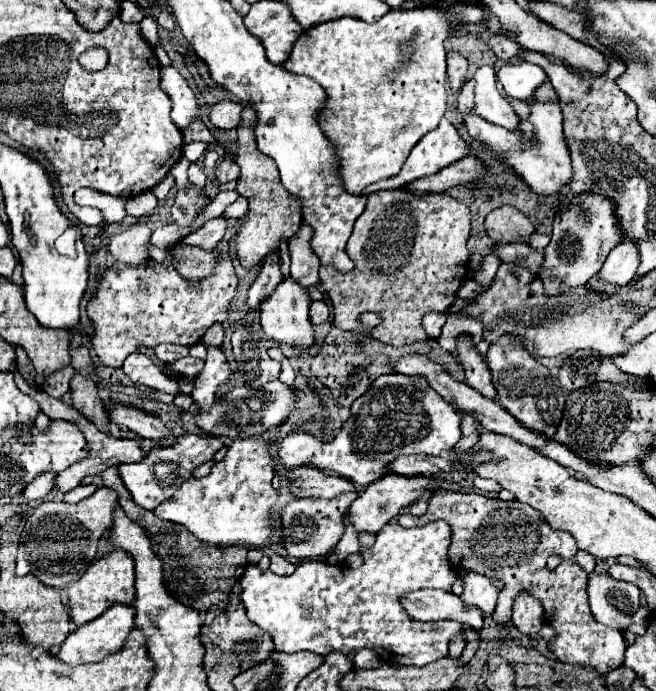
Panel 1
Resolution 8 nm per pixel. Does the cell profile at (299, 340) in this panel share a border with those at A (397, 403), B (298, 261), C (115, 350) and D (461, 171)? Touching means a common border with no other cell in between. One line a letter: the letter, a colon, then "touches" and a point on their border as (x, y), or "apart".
A: apart
B: touches (298, 285)
C: apart
D: apart

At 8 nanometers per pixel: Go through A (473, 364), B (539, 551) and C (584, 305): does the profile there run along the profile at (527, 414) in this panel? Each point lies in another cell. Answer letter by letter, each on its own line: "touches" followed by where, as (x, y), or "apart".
A: touches (491, 378)
B: apart
C: touches (525, 350)

